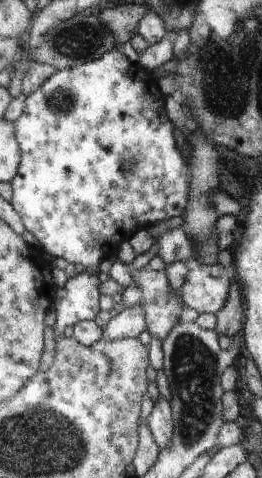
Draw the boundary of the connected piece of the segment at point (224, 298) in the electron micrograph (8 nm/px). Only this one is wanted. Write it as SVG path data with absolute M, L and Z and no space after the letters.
M192 263L181 287L181 300L186 308L216 315L229 299L233 273L220 264Z

